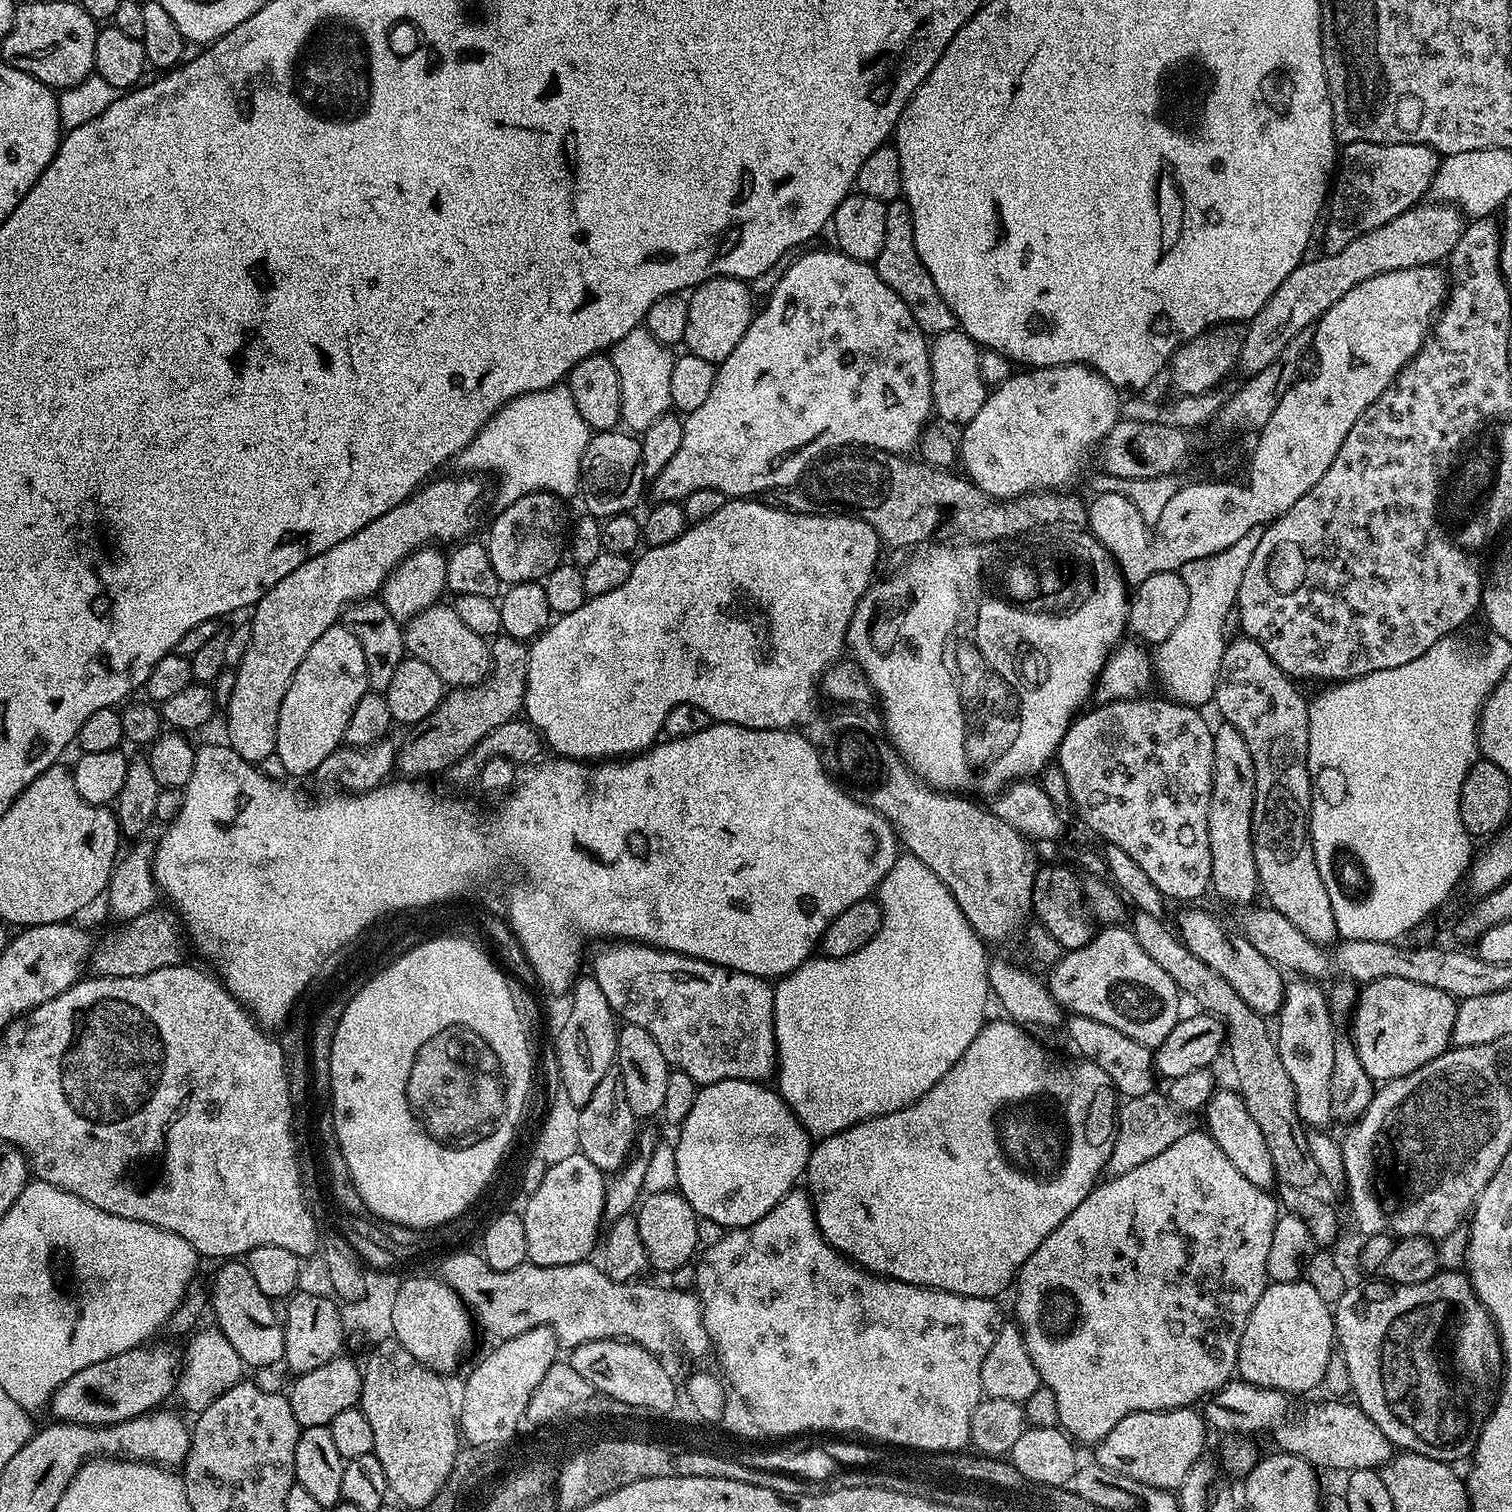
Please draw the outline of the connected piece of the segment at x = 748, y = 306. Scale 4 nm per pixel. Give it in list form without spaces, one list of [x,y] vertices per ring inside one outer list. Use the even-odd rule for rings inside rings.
[[[719,276],[698,285],[688,296],[688,321],[683,347],[688,347],[685,349],[691,355],[706,358],[706,362],[718,366],[726,358],[730,358],[734,346],[742,342],[742,334],[746,334],[754,315],[752,302],[754,296],[743,280]]]

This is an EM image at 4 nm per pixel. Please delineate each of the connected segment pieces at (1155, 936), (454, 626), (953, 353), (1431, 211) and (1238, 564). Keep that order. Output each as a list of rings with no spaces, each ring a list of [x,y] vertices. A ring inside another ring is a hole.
[[[1139,910],[1133,911],[1131,916],[1130,931],[1135,934],[1138,946],[1142,946],[1142,950],[1146,950],[1146,954],[1150,954],[1150,958],[1154,958],[1154,962],[1158,966],[1162,966],[1162,970],[1166,970],[1166,974],[1170,974],[1176,987],[1187,999],[1189,996],[1197,1004],[1195,1006],[1197,1009],[1211,1013],[1224,1025],[1226,1052],[1228,1050],[1232,1055],[1232,1066],[1238,1082],[1237,1091],[1246,1102],[1247,1110],[1254,1116],[1254,1122],[1262,1129],[1262,1138],[1266,1138],[1266,1147],[1269,1148],[1270,1158],[1274,1162],[1277,1181],[1286,1186],[1315,1189],[1317,1187],[1316,1180],[1321,1179],[1318,1162],[1314,1162],[1314,1154],[1310,1154],[1306,1125],[1296,1109],[1294,1086],[1291,1084],[1290,1076],[1286,1074],[1285,1067],[1282,1066],[1275,1039],[1271,1029],[1268,1030],[1267,1019],[1250,1006],[1246,1006],[1246,1002],[1242,1002],[1242,998],[1238,998],[1234,986],[1230,986],[1230,982],[1226,982],[1226,978],[1222,978],[1222,974],[1218,974],[1218,970],[1210,970],[1210,966],[1206,962],[1202,962],[1202,958],[1194,958],[1194,954],[1190,954],[1190,950],[1180,942],[1179,935],[1169,925],[1168,929],[1163,924],[1165,922],[1163,919]]]
[[[444,602],[432,604],[403,625],[404,647],[407,655],[426,662],[426,666],[431,666],[434,674],[438,674],[438,678],[442,678],[445,685],[469,688],[475,684],[481,684],[492,669],[492,650],[489,641],[467,628],[462,623],[462,618],[458,618],[455,607],[448,605],[447,608],[446,604]]]
[[[959,328],[943,332],[931,341],[929,356],[931,358],[932,405],[937,419],[945,425],[968,424],[970,419],[981,410],[988,397],[989,389],[981,374],[981,355],[979,345]]]
[[[1421,202],[1415,208],[1408,208],[1402,214],[1398,214],[1398,218],[1354,238],[1354,242],[1350,242],[1350,246],[1345,246],[1342,250],[1320,254],[1317,260],[1305,259],[1288,275],[1286,282],[1282,282],[1282,286],[1274,290],[1266,306],[1262,306],[1262,310],[1258,310],[1258,314],[1254,314],[1254,318],[1247,321],[1245,328],[1248,329],[1243,329],[1240,342],[1239,371],[1244,371],[1243,375],[1250,377],[1264,370],[1270,362],[1278,358],[1278,354],[1296,334],[1311,329],[1324,312],[1330,310],[1330,306],[1334,306],[1334,302],[1338,302],[1342,294],[1354,290],[1358,282],[1366,282],[1366,278],[1374,278],[1390,270],[1406,270],[1427,264],[1439,265],[1447,261],[1452,255],[1454,246],[1458,246],[1458,238],[1462,238],[1465,227],[1466,217],[1459,208],[1439,202]]]
[[[1245,538],[1218,554],[1186,562],[1180,567],[1179,574],[1189,589],[1188,612],[1174,632],[1154,648],[1154,672],[1158,684],[1178,704],[1205,706],[1213,703],[1226,643],[1224,628],[1229,614],[1233,613],[1238,588],[1250,562],[1252,545]]]

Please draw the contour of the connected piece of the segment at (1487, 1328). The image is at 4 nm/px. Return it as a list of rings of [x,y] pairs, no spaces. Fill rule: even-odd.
[[[1439,1271],[1426,1282],[1417,1284],[1393,1284],[1372,1280],[1369,1284],[1363,1282],[1353,1283],[1342,1294],[1342,1298],[1334,1305],[1334,1319],[1336,1321],[1335,1343],[1342,1350],[1346,1358],[1346,1367],[1350,1369],[1351,1395],[1360,1409],[1386,1434],[1386,1438],[1397,1449],[1405,1452],[1417,1452],[1426,1458],[1434,1458],[1445,1462],[1457,1462],[1463,1458],[1471,1457],[1476,1449],[1476,1439],[1480,1436],[1482,1426],[1488,1420],[1493,1403],[1498,1395],[1498,1381],[1502,1376],[1502,1353],[1500,1350],[1500,1334],[1496,1330],[1496,1323],[1488,1313],[1487,1306],[1476,1296],[1472,1282],[1463,1271]]]

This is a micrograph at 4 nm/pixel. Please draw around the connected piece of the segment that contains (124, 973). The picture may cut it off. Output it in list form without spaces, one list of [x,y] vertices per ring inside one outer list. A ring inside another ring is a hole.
[[[153,907],[140,917],[121,923],[121,928],[110,933],[101,944],[99,941],[93,947],[90,957],[91,971],[98,976],[138,978],[142,974],[154,974],[154,970],[162,970],[181,963],[185,959],[186,936],[177,913],[165,908]]]

